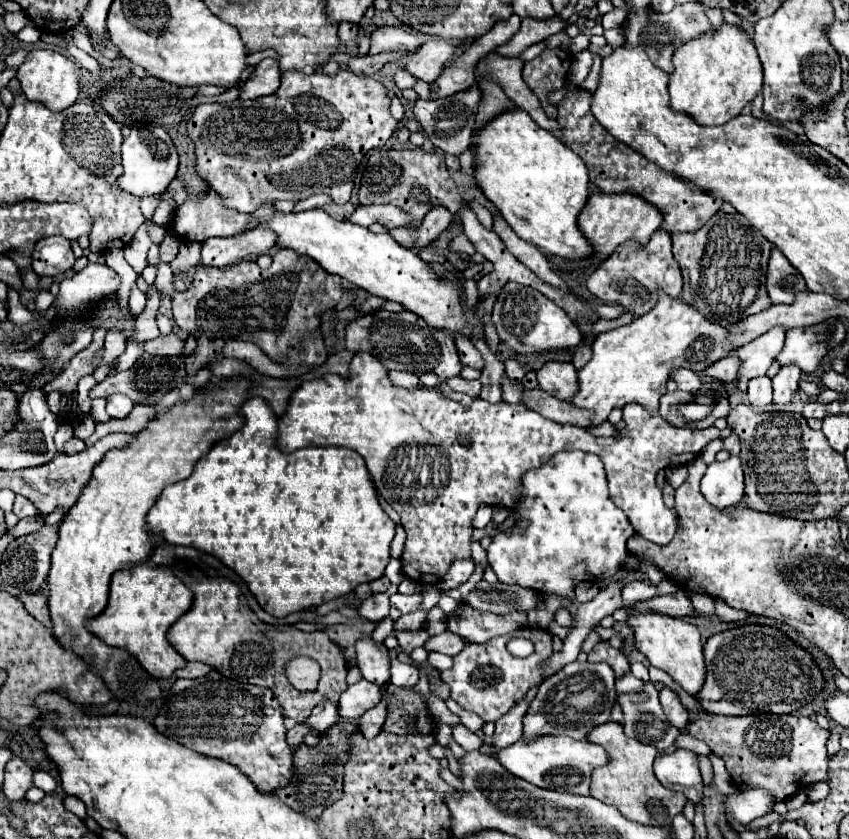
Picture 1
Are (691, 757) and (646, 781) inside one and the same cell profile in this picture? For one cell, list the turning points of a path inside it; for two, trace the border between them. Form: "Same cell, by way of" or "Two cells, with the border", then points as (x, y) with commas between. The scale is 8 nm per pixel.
Two cells, with the border (663, 753), (655, 759), (653, 765), (656, 778), (658, 778), (660, 784), (669, 788), (669, 790), (682, 792), (689, 801)

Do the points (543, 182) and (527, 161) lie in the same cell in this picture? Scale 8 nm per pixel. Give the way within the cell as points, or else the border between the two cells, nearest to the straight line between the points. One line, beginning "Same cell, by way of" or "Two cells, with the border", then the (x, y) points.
Same cell, by way of (526, 172), (518, 163)

